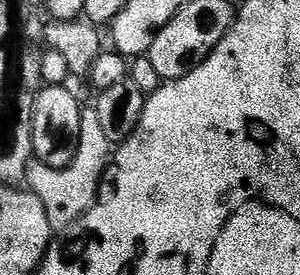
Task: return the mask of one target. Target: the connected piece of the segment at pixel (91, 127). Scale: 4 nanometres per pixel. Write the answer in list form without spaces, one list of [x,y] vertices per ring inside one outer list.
[[[88,105],[82,113],[82,137],[78,141],[78,153],[74,161],[70,161],[70,165],[54,169],[45,163],[29,162],[27,190],[33,191],[38,201],[42,201],[42,209],[46,209],[46,217],[53,232],[60,233],[73,227],[96,204],[100,185],[104,181],[113,154],[114,145],[106,137],[102,124],[98,122],[95,106]]]

